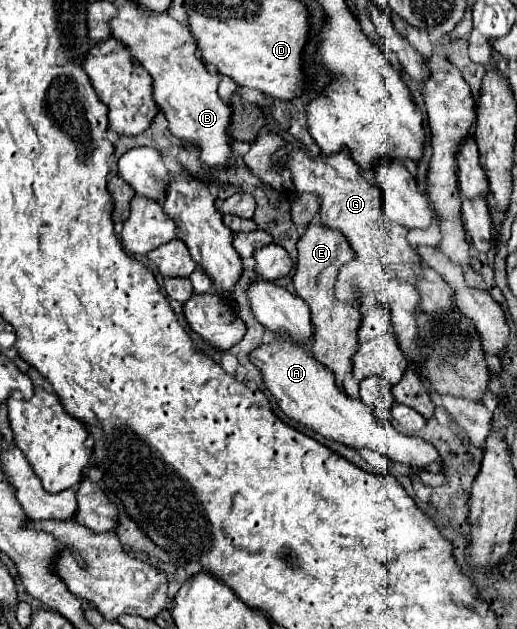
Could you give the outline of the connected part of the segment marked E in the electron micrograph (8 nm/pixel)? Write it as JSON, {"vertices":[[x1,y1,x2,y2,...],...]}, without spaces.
{"vertices":[[314,222,310,224,302,238,298,240,298,266,296,274,292,278,292,284,296,288,296,294,310,306,312,324,314,324,314,340,312,340,312,354,318,362,326,364,336,374,336,384,342,388,344,374,352,370,352,354,358,350,358,328,362,322,362,314,356,308,356,302,340,302,334,296,334,284,338,268,344,262,354,260,354,252,346,240,344,234,324,228,322,224]]}

